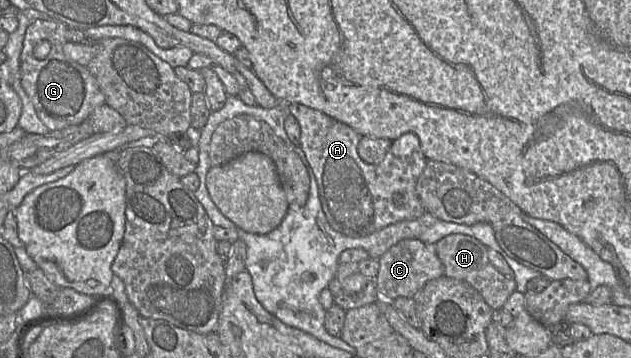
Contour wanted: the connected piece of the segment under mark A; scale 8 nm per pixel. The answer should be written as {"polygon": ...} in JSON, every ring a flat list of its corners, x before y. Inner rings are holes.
{"polygon":[[290,103,287,109,299,123,300,146,315,175,322,209,333,230,347,237,361,238,388,225,418,219,426,212,415,187,427,159,414,133,405,133,392,141,381,162,368,164,358,154,361,136,347,124,303,104],[395,193,404,196,402,207,394,205]]}

